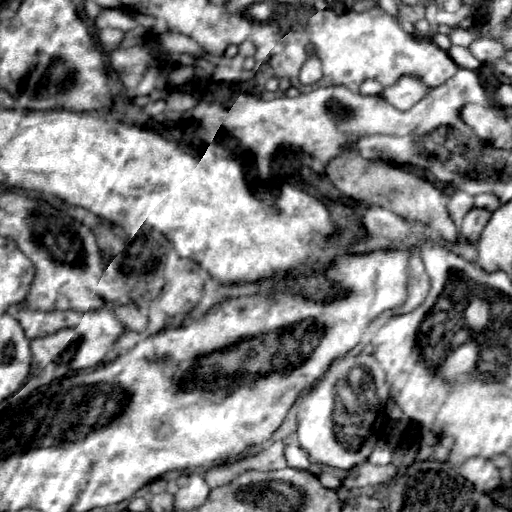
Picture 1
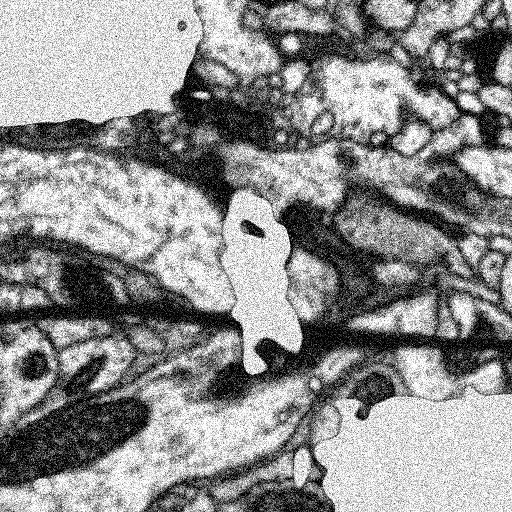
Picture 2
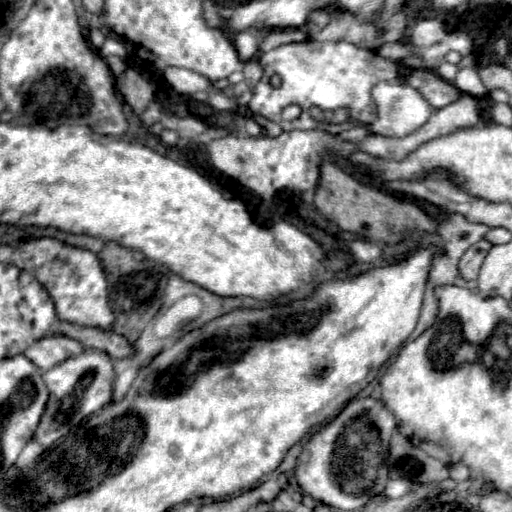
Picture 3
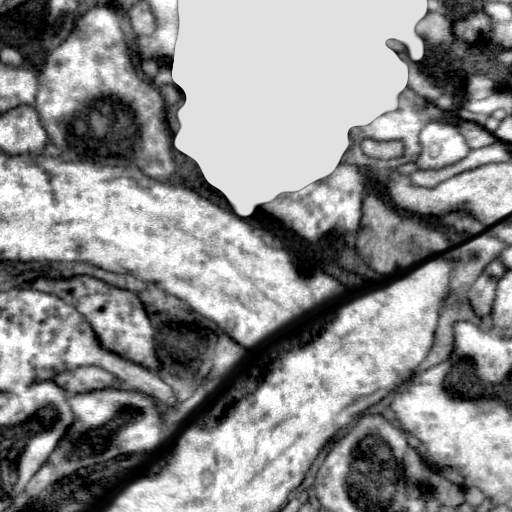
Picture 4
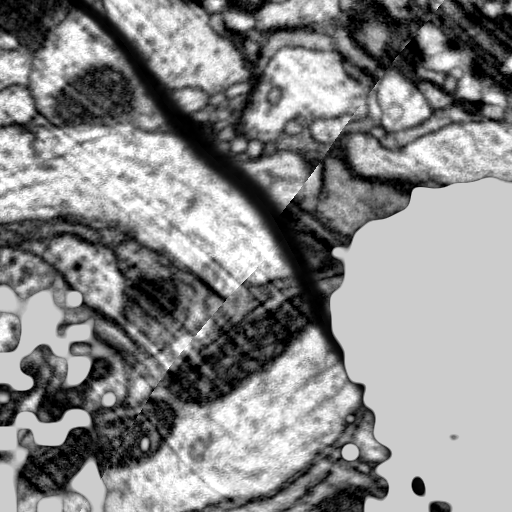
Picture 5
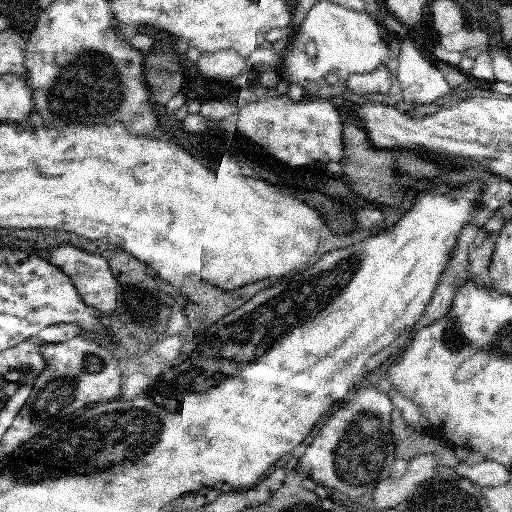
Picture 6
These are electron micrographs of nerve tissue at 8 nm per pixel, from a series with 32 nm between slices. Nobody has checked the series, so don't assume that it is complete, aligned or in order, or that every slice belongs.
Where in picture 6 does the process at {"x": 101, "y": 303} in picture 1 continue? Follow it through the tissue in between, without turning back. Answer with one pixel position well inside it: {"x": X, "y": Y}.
{"x": 56, "y": 333}

